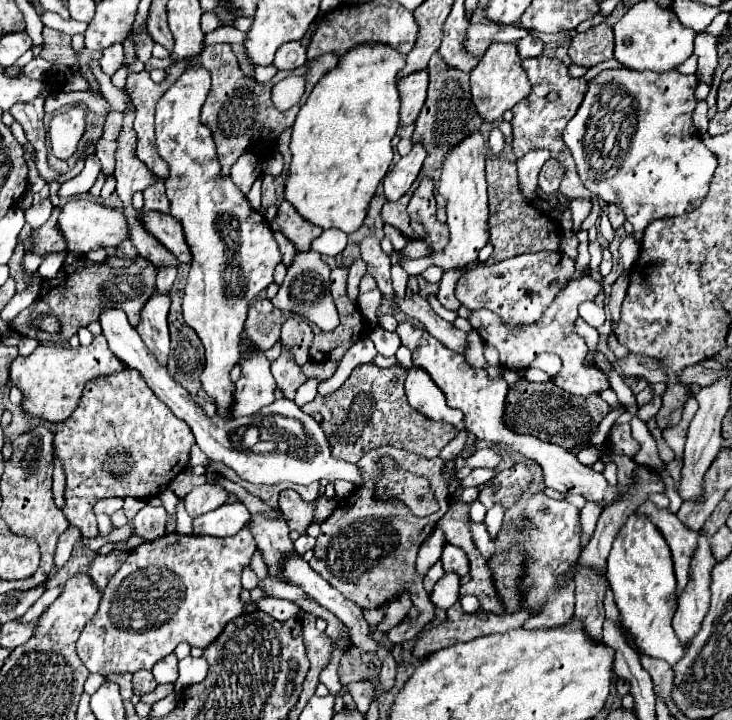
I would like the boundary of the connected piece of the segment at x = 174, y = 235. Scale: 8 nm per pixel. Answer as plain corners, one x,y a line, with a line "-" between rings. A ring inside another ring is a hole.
138,211
138,221
150,235
154,235
164,247
168,247
168,251
176,255
180,263
188,263
192,259
182,223
176,217
158,211

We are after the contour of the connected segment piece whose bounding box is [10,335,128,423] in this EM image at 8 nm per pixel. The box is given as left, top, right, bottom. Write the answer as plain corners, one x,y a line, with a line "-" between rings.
96,335
88,347
80,345
78,349
66,343
40,343
28,357
20,355
14,359
10,367
10,381
24,393
22,409
26,413
58,423
70,417
78,407
86,383
98,377
122,373
126,369
128,367
114,353
110,353
106,339
102,335

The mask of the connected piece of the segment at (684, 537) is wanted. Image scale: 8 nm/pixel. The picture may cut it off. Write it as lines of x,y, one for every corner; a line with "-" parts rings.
646,501
644,505
638,507
640,513
648,515
650,521
664,533
664,539
672,551
672,559
674,559
674,573
676,573
676,595
680,597
688,585
688,577
690,577
690,561
692,555
698,547
698,537
700,533
686,527
674,513
670,513
668,509
658,509
652,501

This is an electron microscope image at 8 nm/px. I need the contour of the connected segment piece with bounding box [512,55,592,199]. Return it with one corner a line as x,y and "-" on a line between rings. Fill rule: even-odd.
540,55
540,57
532,57
532,59
524,59
522,67
528,73
532,91
526,99
522,99
520,103
516,103
516,107
512,109
514,119
512,119
512,127
514,127
514,141
512,141
512,151
516,157
524,157
528,151
534,149
548,149
552,153
552,157
556,161
560,161
566,169
566,175
562,179
562,191
564,197
568,199
590,199
590,191
586,191
586,187
582,185
578,171
576,171
576,163
568,151
568,147
562,141
562,131
566,129
568,121
574,117
574,111
578,109
578,103
582,103
582,95
586,93
586,83
584,79
572,79
568,75
568,67
564,69
554,69
552,67
552,59
-
550,91
558,93
556,101
548,101
546,95

